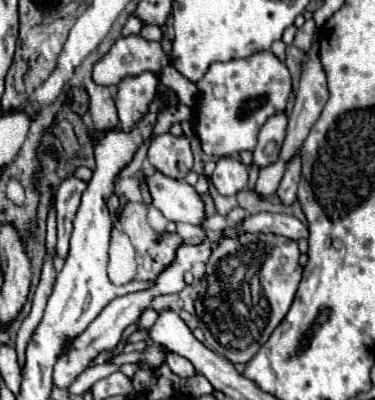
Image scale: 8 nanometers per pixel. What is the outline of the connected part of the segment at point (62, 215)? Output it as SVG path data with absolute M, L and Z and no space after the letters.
M63 180L55 194L55 208L57 208L57 256L65 258L69 250L69 236L71 236L71 222L79 208L81 194L85 190L83 180Z

